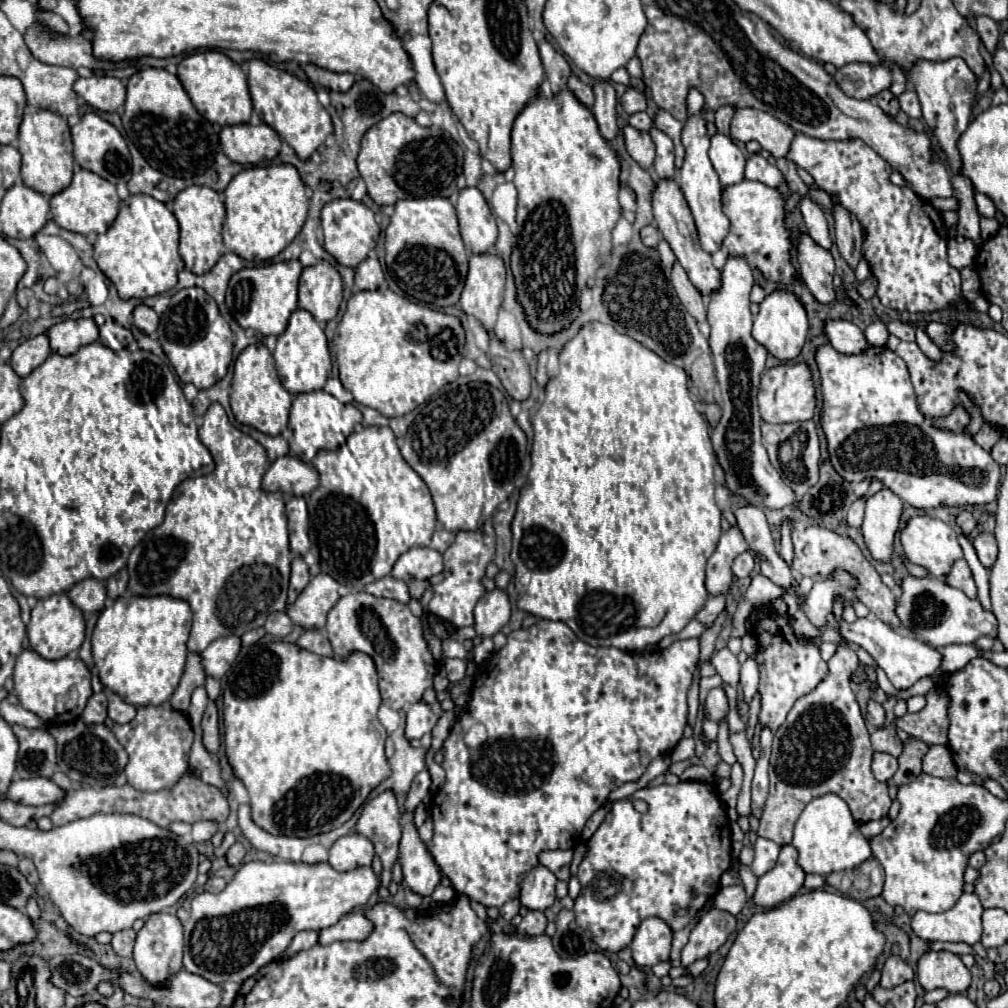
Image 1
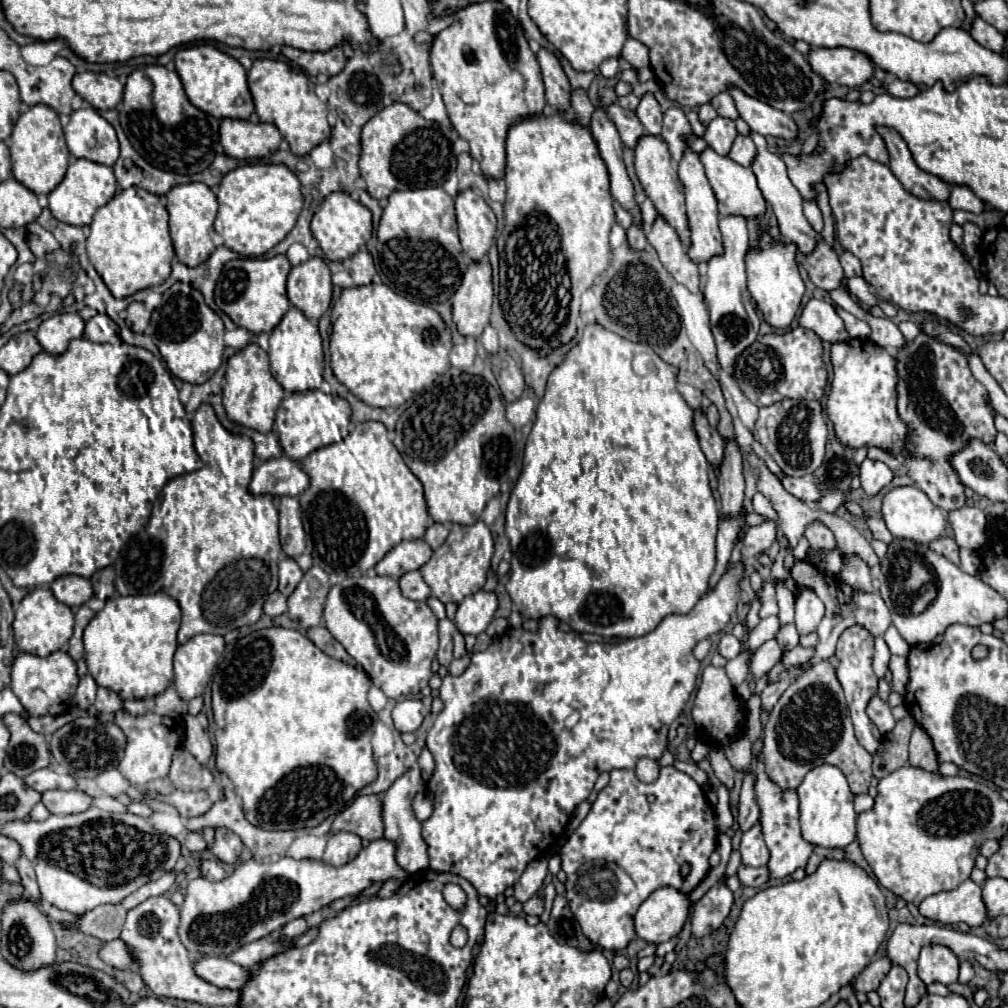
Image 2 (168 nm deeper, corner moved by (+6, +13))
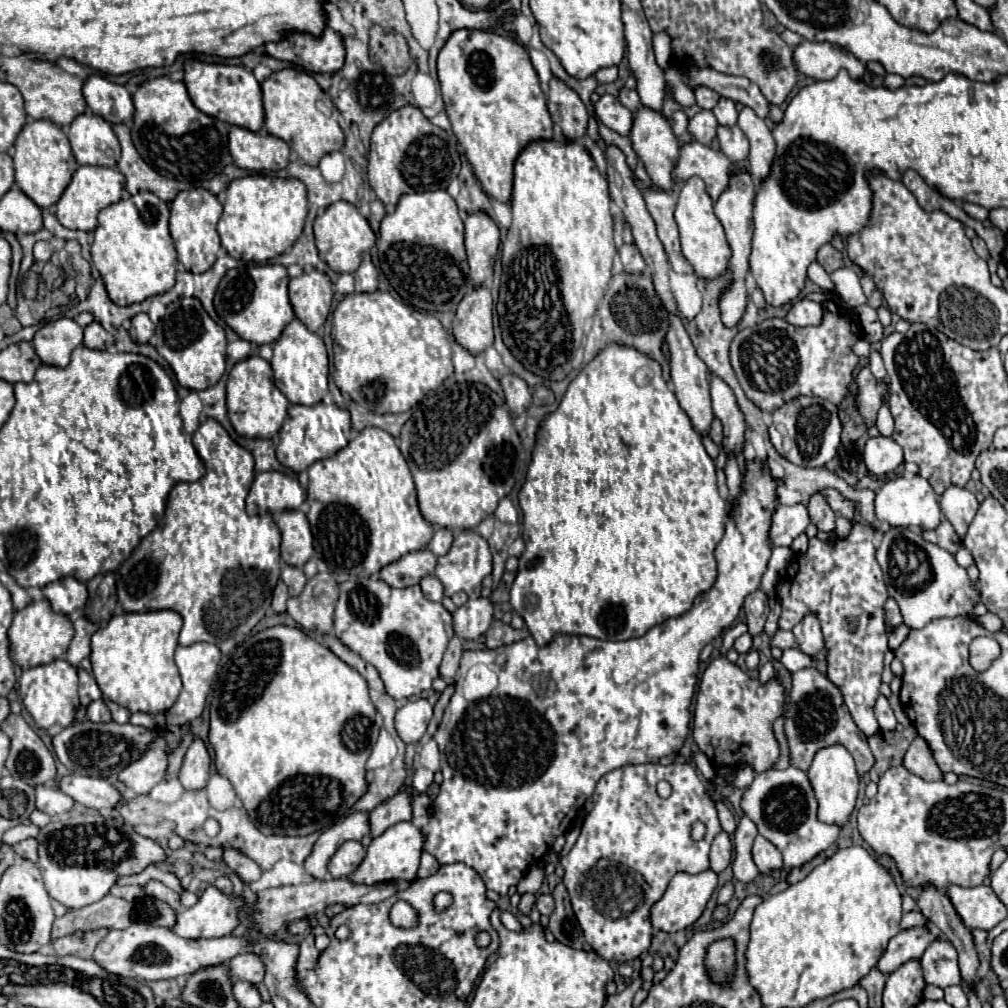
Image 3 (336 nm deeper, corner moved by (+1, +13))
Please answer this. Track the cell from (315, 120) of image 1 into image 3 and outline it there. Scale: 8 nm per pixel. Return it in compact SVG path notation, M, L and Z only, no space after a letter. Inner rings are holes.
M258 65L254 68L253 74L262 83L262 93L264 93L264 129L274 135L284 139L304 163L308 165L318 165L318 161L332 151L340 151L344 145L344 133L336 121L336 111L324 113L316 107L320 99L324 99L324 91L316 83L312 75L286 67L280 71L272 71L264 66Z

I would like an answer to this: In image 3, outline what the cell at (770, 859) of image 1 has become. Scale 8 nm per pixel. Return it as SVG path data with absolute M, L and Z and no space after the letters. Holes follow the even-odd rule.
M758 835L752 843L752 859L760 873L768 873L772 869L782 869L782 855L780 851L762 835Z

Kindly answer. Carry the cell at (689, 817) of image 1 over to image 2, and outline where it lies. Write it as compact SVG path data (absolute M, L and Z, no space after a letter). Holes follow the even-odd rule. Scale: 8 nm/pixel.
M673 765L661 767L659 779L647 785L635 777L633 769L613 769L609 783L597 793L591 811L559 851L561 869L567 873L565 897L569 899L569 907L585 937L601 949L619 951L635 939L633 915L639 905L663 885L673 885L685 893L691 893L705 873L709 873L709 855L715 851L715 847L717 829L713 807L707 803L703 789L687 773L677 771ZM647 795L653 795L655 801L649 803ZM683 863L689 863L687 877L681 877Z

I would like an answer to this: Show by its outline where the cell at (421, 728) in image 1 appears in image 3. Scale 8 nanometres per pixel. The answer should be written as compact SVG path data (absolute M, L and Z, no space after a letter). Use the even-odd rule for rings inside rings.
M414 699L402 705L396 713L396 731L404 743L416 743L426 733L432 717L432 705L426 699Z

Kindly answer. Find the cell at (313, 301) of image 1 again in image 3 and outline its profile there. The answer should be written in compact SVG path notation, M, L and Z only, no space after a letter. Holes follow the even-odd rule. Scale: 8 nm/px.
M318 269L304 271L300 277L290 279L288 291L296 317L310 331L318 331L330 313L330 305L334 297L328 275Z

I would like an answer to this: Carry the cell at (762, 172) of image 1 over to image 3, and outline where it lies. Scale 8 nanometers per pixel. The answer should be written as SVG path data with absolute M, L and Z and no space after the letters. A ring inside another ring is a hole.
M738 125L734 127L718 127L718 141L720 141L720 151L732 159L732 161L746 161L748 151L750 151L750 141L746 141L746 135Z

